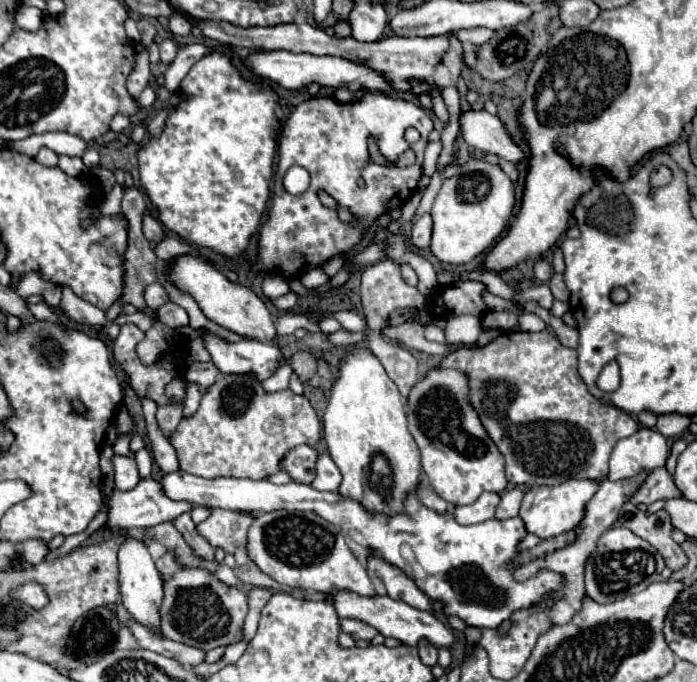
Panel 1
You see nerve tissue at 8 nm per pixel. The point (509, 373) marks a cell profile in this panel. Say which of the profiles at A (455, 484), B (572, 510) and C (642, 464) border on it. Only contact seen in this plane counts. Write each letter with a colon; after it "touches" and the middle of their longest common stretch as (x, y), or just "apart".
A: touches (479, 417)
B: touches (563, 482)
C: touches (615, 445)

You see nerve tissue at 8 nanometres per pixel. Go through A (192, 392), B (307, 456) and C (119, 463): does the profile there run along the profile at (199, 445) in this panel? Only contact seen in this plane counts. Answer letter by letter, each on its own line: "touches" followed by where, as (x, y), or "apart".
A: touches (197, 407)
B: touches (294, 448)
C: apart

